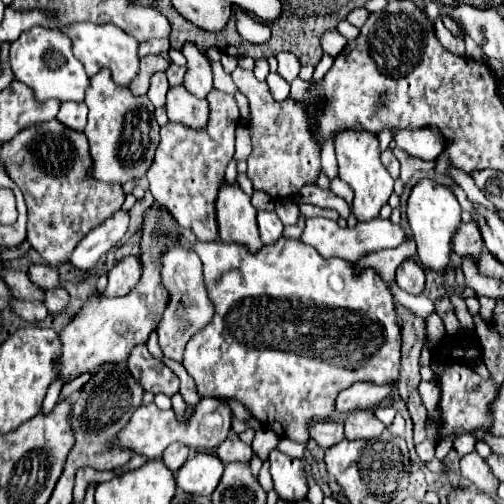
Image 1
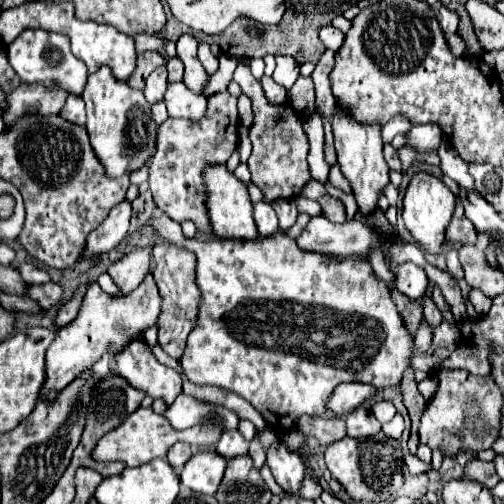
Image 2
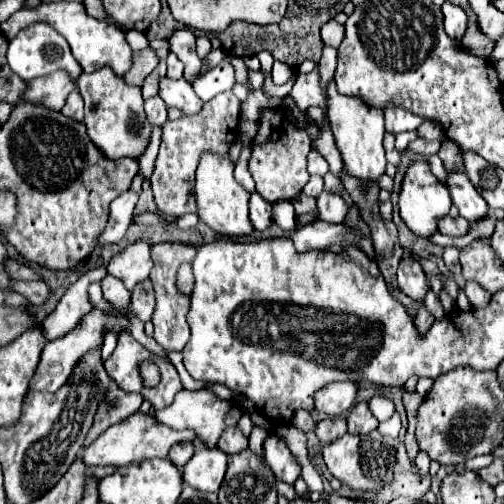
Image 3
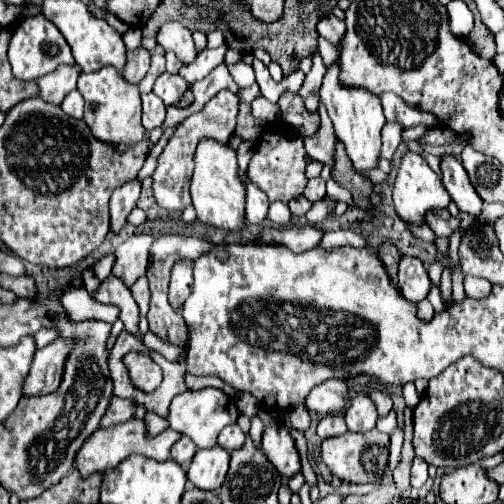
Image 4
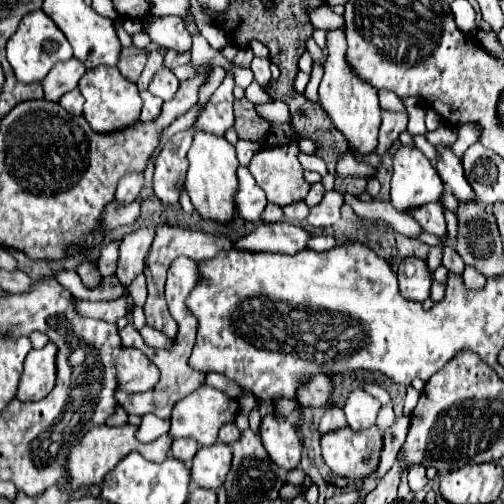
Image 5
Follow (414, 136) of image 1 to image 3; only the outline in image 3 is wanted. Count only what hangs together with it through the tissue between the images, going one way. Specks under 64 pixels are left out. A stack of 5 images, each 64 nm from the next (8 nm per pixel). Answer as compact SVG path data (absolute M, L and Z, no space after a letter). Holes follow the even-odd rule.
M426 120L426 122L418 128L418 134L420 134L422 138L426 138L426 140L438 140L438 138L442 136L442 128L440 128L440 124L436 124L436 122L432 122L432 120Z

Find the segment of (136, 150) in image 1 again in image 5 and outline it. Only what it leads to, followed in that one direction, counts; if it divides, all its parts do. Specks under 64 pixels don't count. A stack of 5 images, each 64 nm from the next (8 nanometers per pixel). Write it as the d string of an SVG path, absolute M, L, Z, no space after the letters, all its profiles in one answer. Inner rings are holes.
M100 66L100 68L90 68L86 74L80 78L78 88L82 90L82 96L86 98L84 104L84 118L96 132L114 132L126 126L132 126L140 120L140 108L142 100L138 94L138 88L134 82L126 80L118 68L114 66Z

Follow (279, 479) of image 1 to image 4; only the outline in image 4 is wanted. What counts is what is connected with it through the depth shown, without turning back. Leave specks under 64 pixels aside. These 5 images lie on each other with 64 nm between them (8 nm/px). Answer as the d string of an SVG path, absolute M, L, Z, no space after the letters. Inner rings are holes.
M270 422L262 434L262 452L276 466L276 470L290 478L300 470L300 456L286 426Z

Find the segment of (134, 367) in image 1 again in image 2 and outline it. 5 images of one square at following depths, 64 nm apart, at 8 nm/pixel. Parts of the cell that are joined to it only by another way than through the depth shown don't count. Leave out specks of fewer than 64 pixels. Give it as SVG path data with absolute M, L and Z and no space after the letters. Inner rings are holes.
M128 344L112 358L116 362L112 372L128 380L132 388L146 392L154 400L162 398L170 406L182 392L180 374L172 368L162 366L150 350L132 350L132 344Z

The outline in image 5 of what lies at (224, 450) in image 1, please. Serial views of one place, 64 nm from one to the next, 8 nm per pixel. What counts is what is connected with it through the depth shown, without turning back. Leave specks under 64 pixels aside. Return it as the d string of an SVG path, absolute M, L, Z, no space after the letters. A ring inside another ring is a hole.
M228 422L228 424L224 424L224 426L220 428L218 440L224 442L224 444L234 444L234 442L238 440L238 436L240 436L240 430L236 428L236 424L234 424L234 422Z

